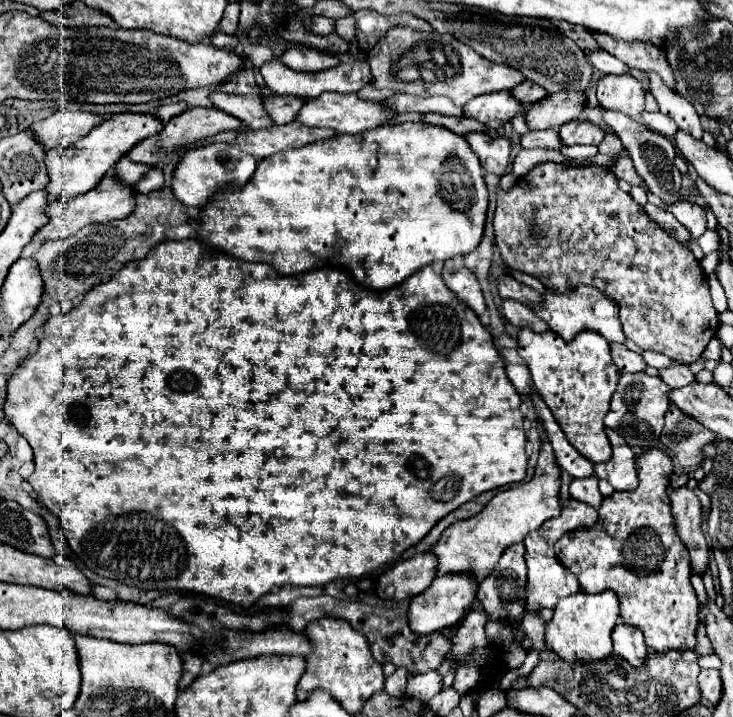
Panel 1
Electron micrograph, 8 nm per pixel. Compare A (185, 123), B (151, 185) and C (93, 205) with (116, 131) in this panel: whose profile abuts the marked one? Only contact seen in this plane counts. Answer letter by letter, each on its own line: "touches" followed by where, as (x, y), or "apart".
A: touches (146, 138)
B: apart
C: touches (92, 188)

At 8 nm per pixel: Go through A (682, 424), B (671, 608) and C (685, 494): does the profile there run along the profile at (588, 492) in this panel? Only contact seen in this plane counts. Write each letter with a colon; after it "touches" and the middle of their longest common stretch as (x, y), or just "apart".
A: apart
B: touches (588, 503)
C: apart

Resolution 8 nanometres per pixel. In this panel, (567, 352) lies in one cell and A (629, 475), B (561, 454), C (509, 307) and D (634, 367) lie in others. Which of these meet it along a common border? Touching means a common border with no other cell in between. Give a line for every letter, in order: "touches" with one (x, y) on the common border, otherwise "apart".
A: touches (610, 447)
B: touches (562, 429)
C: touches (534, 331)
D: touches (612, 360)

